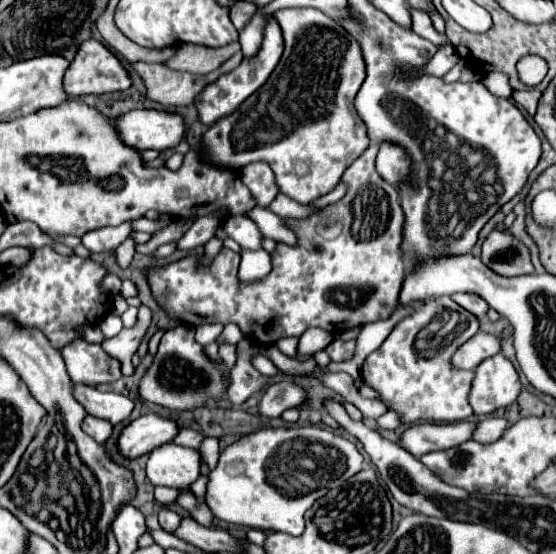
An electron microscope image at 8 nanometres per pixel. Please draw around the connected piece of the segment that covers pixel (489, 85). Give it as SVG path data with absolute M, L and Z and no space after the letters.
M488 73L482 83L486 85L486 89L496 95L496 97L508 97L510 99L510 93L512 93L512 87L508 85L508 79L502 75L502 73Z

